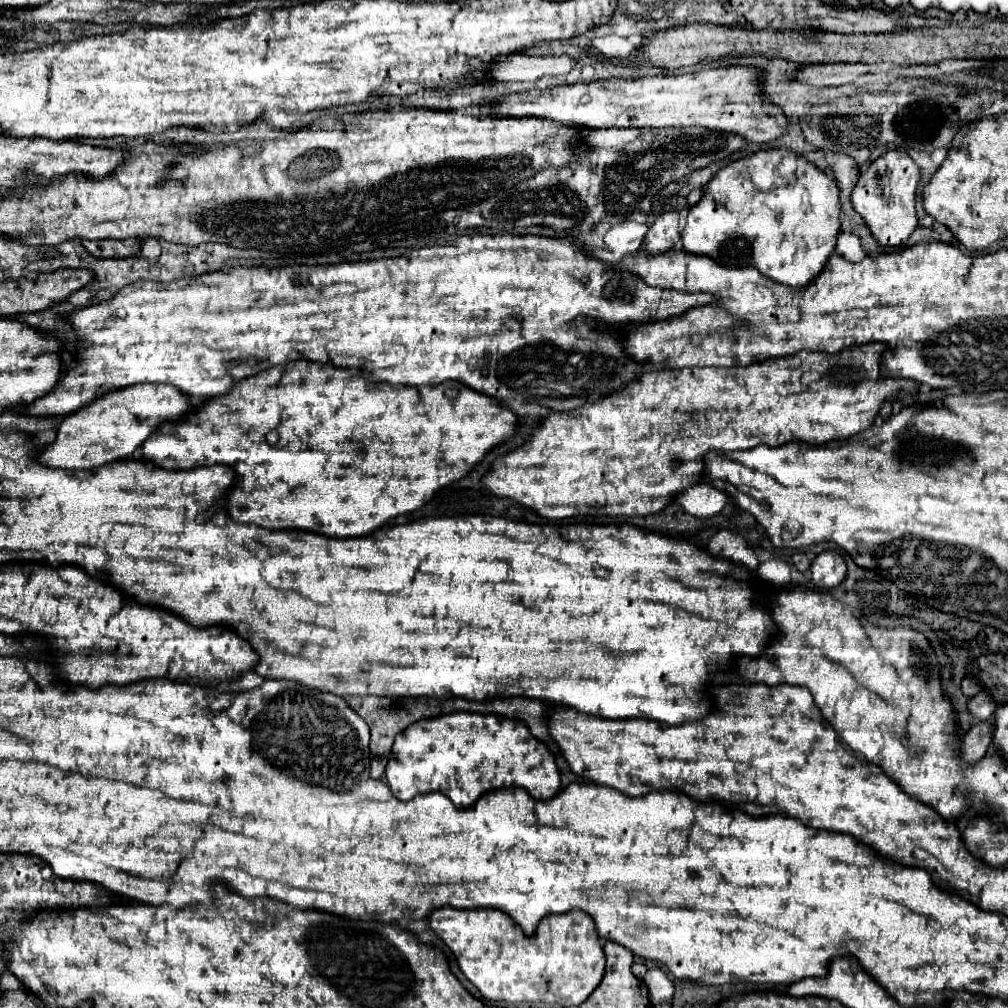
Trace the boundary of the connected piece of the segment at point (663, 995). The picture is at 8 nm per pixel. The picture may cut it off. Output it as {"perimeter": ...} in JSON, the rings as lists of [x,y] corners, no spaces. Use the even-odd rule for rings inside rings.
{"perimeter":[[[650,968],[644,976],[644,982],[650,990],[650,1000],[652,1004],[660,1004],[660,1002],[672,1002],[674,998],[674,984],[670,982],[670,978],[660,970],[660,968]]]}

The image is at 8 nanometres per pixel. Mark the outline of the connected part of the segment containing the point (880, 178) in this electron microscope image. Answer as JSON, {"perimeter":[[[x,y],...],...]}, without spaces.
{"perimeter":[[[890,150],[878,160],[874,160],[868,170],[860,176],[854,192],[852,206],[864,218],[870,234],[882,246],[898,246],[904,244],[914,232],[918,220],[914,210],[916,186],[920,180],[920,170],[914,160],[906,152]]]}

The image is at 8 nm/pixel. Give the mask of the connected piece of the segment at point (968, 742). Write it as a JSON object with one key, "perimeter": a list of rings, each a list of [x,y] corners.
{"perimeter":[[[994,716],[988,718],[986,722],[978,722],[976,726],[972,726],[962,740],[962,758],[968,764],[978,762],[988,746],[992,746],[992,734],[994,734]]]}

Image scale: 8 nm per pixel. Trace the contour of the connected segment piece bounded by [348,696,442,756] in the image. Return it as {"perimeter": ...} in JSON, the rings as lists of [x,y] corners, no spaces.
{"perimeter":[[[352,696],[348,698],[348,706],[370,726],[370,750],[374,756],[388,756],[394,736],[402,732],[402,728],[414,724],[414,720],[420,720],[422,716],[438,716],[442,714],[440,708],[430,706],[424,698],[410,698],[402,706],[402,700],[398,698],[380,698],[380,696]]]}

